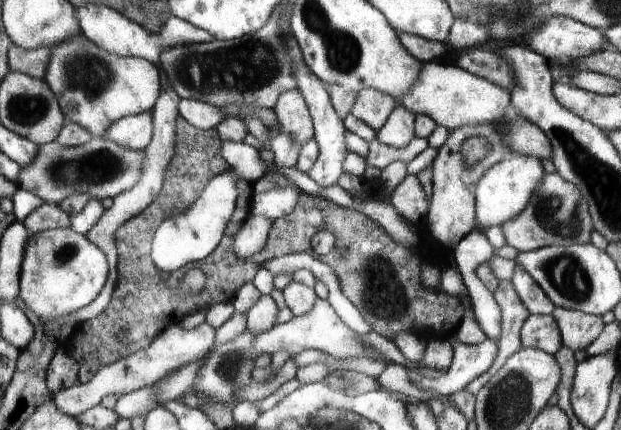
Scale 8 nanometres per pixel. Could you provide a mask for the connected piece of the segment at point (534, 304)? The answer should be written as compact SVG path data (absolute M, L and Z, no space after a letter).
M516 262L514 267L514 274L512 277L512 286L524 307L529 314L538 315L553 315L556 310L556 305L553 301L546 296L546 293L541 289L536 280L530 276L530 273L526 271L524 267L520 267L520 263Z

